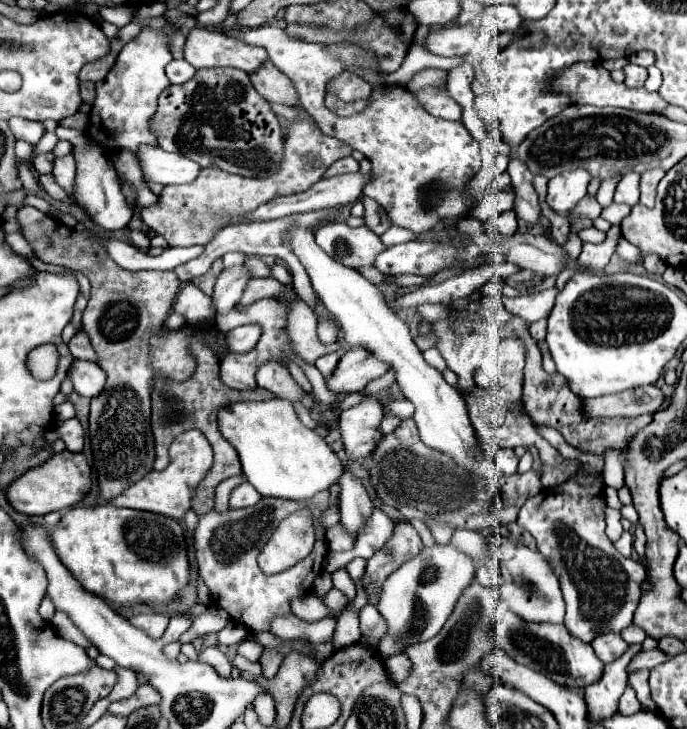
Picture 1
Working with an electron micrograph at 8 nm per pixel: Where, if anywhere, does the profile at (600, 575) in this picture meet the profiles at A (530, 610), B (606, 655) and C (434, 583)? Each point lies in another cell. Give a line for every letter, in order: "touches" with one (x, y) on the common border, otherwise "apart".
A: touches (558, 581)
B: touches (603, 632)
C: apart

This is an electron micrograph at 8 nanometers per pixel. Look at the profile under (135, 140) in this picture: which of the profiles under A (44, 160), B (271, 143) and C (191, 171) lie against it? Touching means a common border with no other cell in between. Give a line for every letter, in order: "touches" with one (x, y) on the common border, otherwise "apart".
A: apart
B: touches (154, 113)
C: touches (145, 143)

